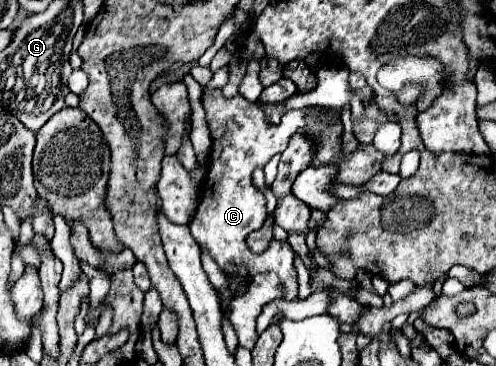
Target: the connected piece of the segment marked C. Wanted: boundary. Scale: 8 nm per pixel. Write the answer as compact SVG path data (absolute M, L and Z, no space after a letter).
M209 89L203 91L201 95L201 105L205 109L205 119L211 131L211 155L209 155L209 177L207 185L211 191L211 201L199 205L193 221L189 223L191 235L195 237L197 243L201 243L219 269L225 275L257 275L265 271L277 273L281 279L283 287L283 299L285 301L297 301L299 299L299 287L297 287L297 271L293 267L293 251L287 243L273 241L269 249L261 255L255 255L247 249L245 237L259 229L263 221L267 219L267 199L261 189L253 185L253 171L257 167L267 165L267 161L275 155L285 151L289 137L297 129L307 129L311 123L311 115L319 117L319 123L325 127L335 127L343 125L341 123L341 113L333 109L323 109L323 107L305 107L297 111L289 111L283 115L279 125L265 125L263 111L255 105L249 103L243 97L233 97L227 99L221 95L221 89Z

